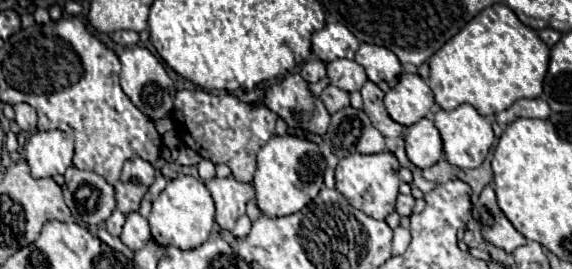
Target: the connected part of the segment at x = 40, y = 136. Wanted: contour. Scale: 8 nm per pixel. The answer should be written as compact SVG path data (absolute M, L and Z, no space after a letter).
M61 130L37 132L25 144L25 160L33 178L65 174L65 168L73 164L73 140Z

